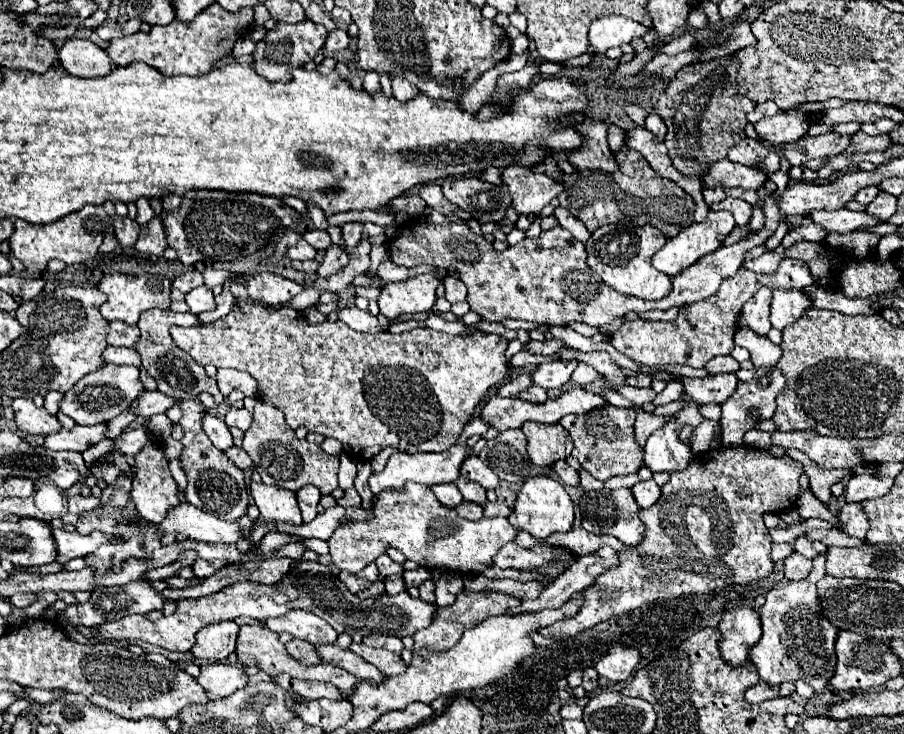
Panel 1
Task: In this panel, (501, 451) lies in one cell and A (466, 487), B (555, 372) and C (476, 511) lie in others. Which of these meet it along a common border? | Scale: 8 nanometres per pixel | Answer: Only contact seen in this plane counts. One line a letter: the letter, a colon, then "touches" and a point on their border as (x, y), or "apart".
A: apart
B: apart
C: apart

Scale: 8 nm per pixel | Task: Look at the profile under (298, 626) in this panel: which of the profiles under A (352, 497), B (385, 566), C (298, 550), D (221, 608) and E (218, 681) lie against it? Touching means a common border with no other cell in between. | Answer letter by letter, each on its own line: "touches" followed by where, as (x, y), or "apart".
A: apart
B: apart
C: apart
D: touches (307, 611)
E: apart

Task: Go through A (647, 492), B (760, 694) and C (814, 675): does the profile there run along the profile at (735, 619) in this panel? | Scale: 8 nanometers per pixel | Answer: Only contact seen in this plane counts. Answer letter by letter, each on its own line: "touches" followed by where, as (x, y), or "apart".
A: apart
B: apart
C: touches (759, 638)

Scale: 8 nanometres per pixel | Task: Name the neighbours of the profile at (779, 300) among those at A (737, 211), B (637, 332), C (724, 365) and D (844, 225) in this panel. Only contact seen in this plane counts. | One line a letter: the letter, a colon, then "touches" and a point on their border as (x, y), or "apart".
A: apart
B: touches (788, 287)
C: apart
D: apart

